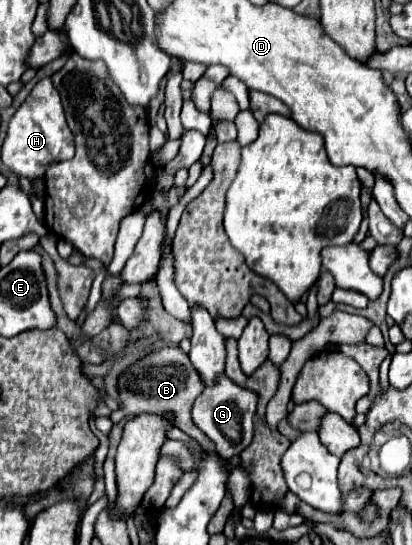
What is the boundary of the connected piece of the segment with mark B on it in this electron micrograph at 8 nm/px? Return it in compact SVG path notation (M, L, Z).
M160 348L148 358L140 360L134 364L128 372L122 374L120 378L120 400L122 406L118 412L112 412L110 420L116 424L124 416L138 416L142 412L152 412L152 414L164 414L164 412L174 412L176 414L176 426L196 438L202 446L208 446L212 454L216 454L216 446L212 446L212 440L200 432L200 428L192 422L192 406L194 400L202 394L204 384L200 382L200 374L196 374L196 368L190 364L190 358L186 352L178 348Z

